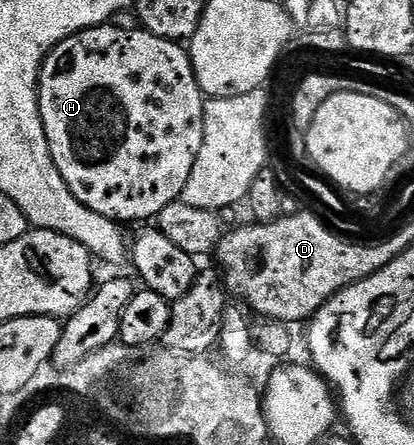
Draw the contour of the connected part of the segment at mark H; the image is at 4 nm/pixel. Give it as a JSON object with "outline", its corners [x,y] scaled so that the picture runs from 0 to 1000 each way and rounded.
{"outline":[[[258,49],[232,63],[208,63],[200,72],[188,72],[181,81],[145,94],[111,124],[111,135],[101,142],[101,173],[92,180],[92,236],[130,369],[145,382],[174,438],[203,463],[213,463],[213,472],[278,499],[362,492],[370,497],[386,485],[401,463],[437,443],[444,418],[464,391],[464,373],[473,373],[483,328],[493,328],[500,218],[478,189],[478,169],[469,162],[469,139],[459,130],[457,115],[432,92],[399,90],[391,81],[355,72],[333,58],[273,63],[275,58],[273,52]]]}

